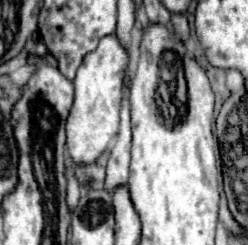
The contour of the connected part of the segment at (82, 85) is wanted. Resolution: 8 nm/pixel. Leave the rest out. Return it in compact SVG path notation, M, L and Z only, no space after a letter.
M108 34L100 40L94 52L84 56L84 62L76 70L74 78L74 104L70 108L66 120L68 134L68 154L76 164L94 162L110 144L112 136L118 132L120 122L120 102L122 102L122 86L124 74L128 66L128 52L120 44L116 34Z

